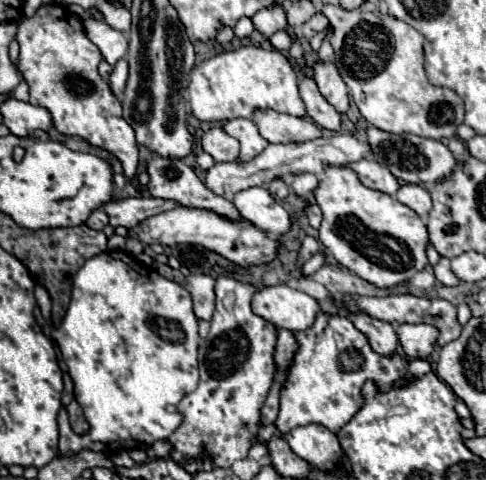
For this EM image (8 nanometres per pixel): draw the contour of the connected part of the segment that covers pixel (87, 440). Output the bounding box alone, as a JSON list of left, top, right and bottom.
[52,251,200,455]

